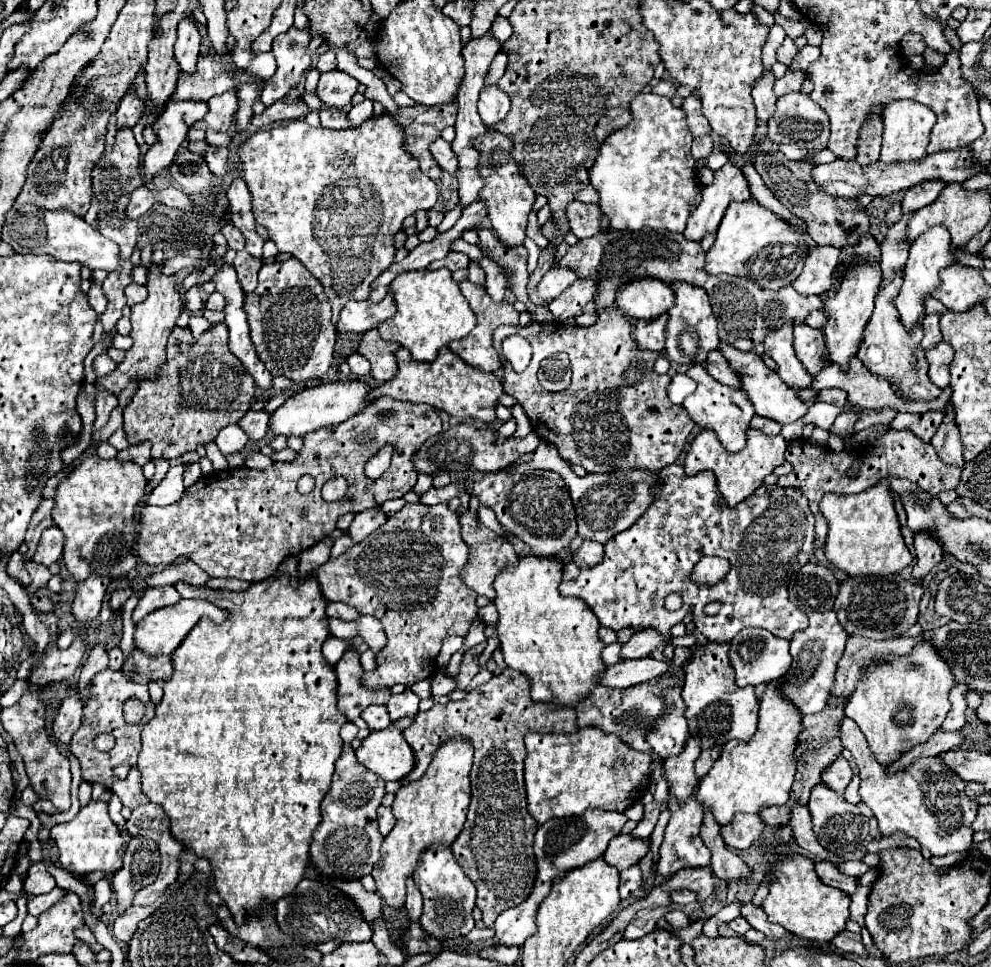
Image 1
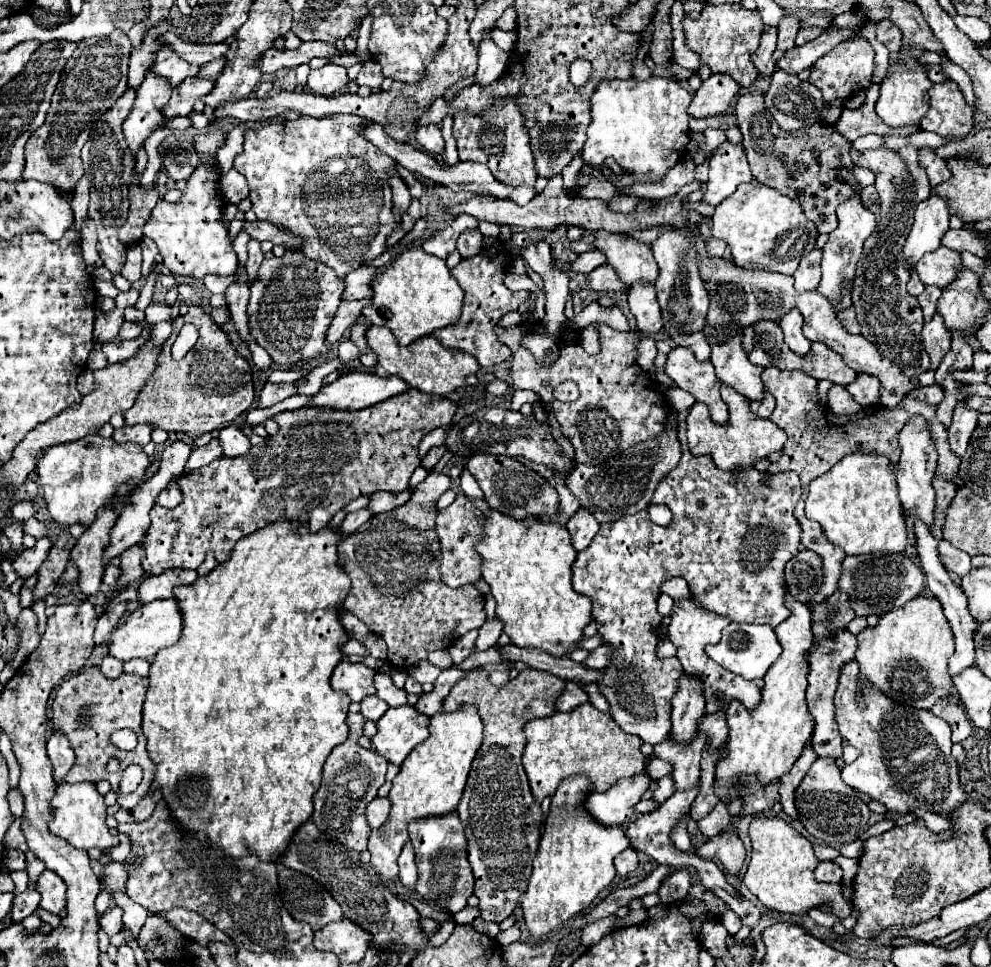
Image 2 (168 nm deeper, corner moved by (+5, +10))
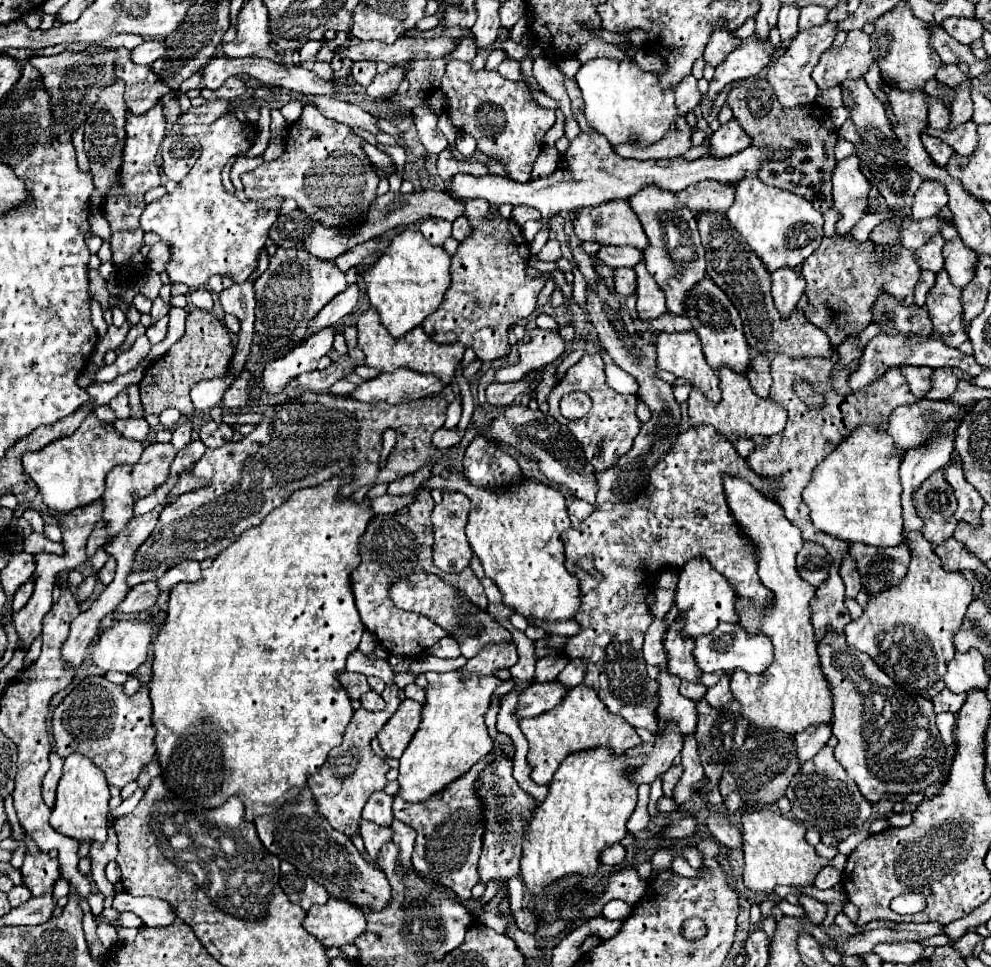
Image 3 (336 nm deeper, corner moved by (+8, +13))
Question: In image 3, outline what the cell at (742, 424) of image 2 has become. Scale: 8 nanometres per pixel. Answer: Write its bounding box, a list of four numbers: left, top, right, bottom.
[687,368,787,440]

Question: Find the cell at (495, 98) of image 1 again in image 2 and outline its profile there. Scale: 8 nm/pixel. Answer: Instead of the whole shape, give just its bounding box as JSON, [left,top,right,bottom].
[476,31,512,85]

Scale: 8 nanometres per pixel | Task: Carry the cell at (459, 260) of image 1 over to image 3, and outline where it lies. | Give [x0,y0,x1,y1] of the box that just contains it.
[419,218,451,244]

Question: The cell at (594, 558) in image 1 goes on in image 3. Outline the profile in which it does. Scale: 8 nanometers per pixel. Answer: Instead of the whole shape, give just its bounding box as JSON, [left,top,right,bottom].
[567,500,595,528]

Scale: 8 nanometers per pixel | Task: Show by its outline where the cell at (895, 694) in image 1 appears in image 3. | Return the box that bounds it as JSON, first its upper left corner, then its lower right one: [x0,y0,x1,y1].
[845,532,973,700]

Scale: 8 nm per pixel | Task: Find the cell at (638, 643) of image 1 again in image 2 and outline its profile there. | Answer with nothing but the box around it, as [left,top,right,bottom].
[584,645,612,671]

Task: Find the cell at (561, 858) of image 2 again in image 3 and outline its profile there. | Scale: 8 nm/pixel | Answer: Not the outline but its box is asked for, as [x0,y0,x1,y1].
[521,748,637,900]

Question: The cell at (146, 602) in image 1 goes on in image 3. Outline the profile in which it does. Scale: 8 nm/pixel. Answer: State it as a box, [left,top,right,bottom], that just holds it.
[157,560,201,592]

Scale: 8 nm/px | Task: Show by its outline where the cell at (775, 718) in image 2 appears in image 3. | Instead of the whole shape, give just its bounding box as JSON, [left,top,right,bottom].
[725,476,833,738]

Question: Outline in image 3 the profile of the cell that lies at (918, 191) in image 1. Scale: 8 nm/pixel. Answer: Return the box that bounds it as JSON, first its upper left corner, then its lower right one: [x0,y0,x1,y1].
[921,134,953,168]

